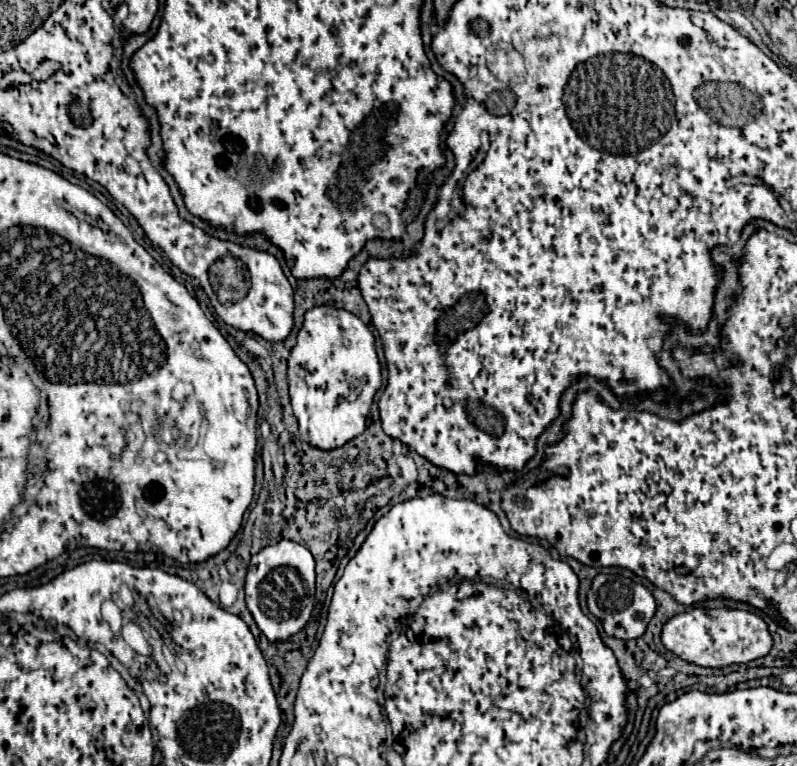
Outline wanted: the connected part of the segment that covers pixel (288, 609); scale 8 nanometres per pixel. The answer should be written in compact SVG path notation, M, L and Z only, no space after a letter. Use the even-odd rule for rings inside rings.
M282 539L276 545L268 545L250 559L244 585L246 605L258 629L270 641L286 641L300 629L304 629L316 601L314 583L316 575L312 553L290 539Z

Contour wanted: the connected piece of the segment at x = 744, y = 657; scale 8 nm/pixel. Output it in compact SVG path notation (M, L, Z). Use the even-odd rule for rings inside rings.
M692 609L688 613L674 615L664 625L662 643L668 651L676 653L680 659L688 663L710 667L710 669L722 669L722 667L742 665L766 657L772 649L772 635L764 619L752 611Z

